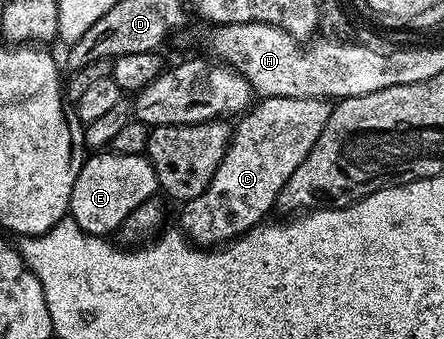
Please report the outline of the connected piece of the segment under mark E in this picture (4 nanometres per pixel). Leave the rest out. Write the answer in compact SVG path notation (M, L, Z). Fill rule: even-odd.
M93 152L82 161L79 176L75 176L68 217L73 218L85 234L109 236L112 230L113 233L120 231L127 218L141 204L150 201L158 190L155 168L144 153Z

